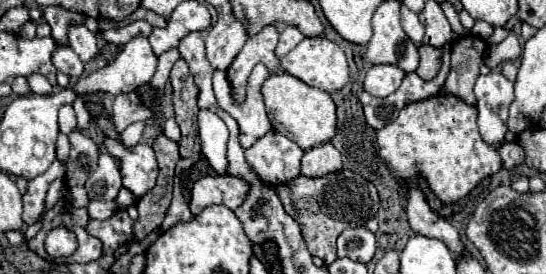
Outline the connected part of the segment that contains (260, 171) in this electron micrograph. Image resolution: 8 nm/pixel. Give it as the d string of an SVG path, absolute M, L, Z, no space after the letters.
M269 131L253 147L245 149L245 159L257 177L265 183L287 183L299 175L301 147L281 135Z

